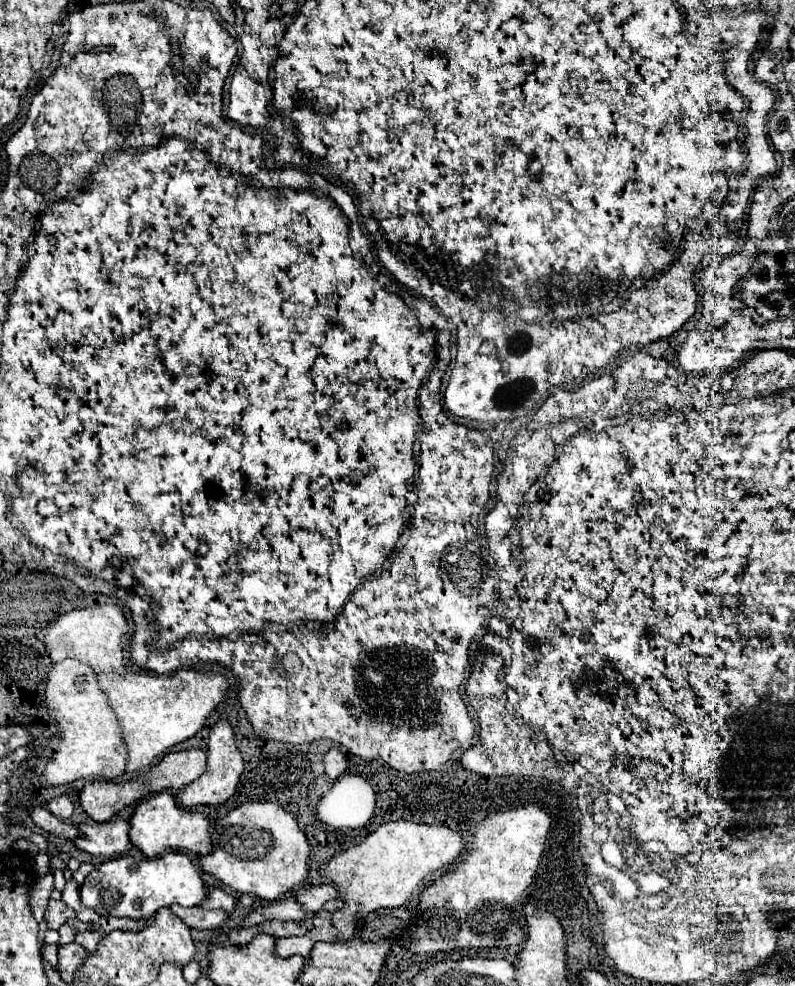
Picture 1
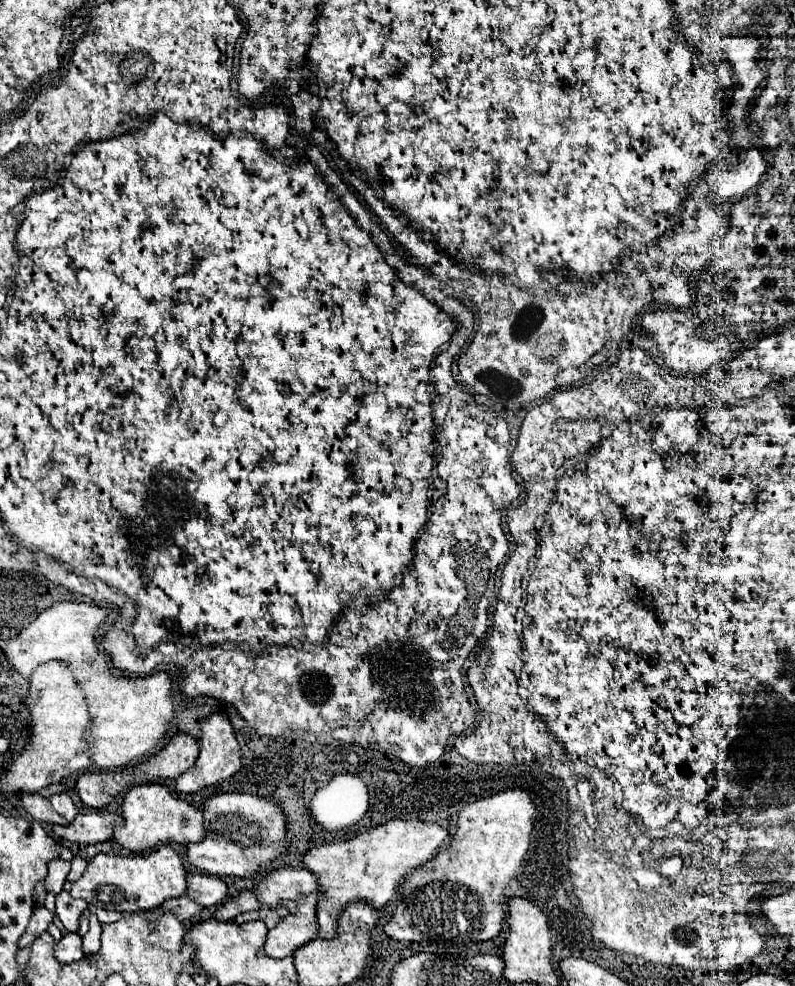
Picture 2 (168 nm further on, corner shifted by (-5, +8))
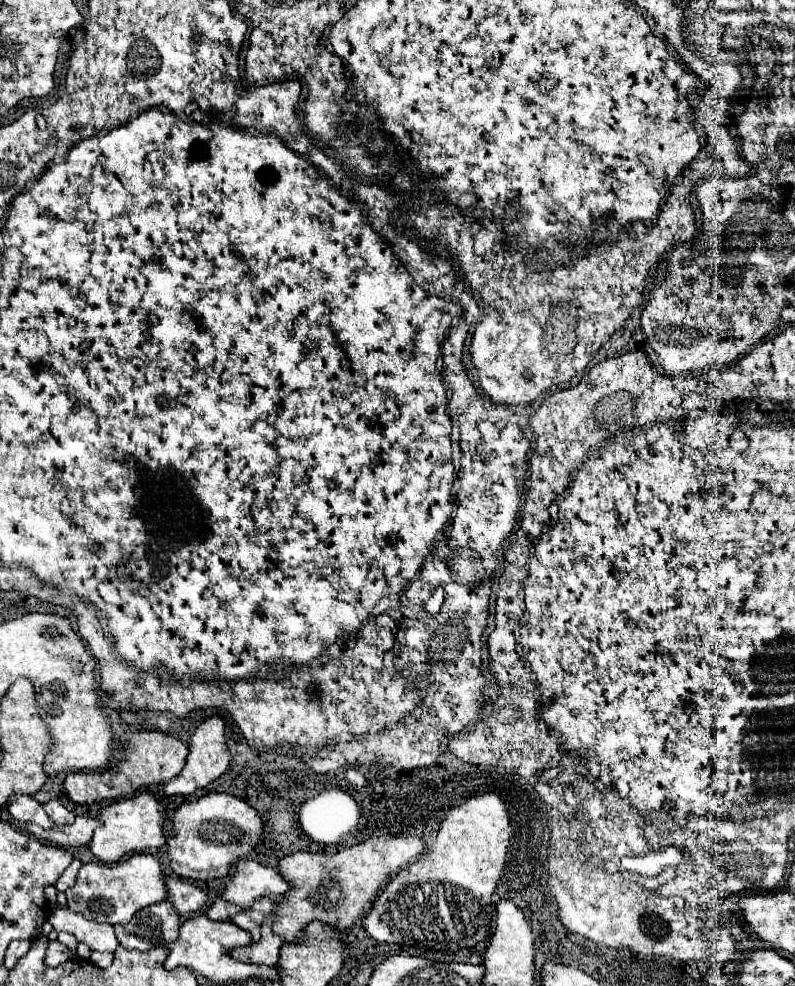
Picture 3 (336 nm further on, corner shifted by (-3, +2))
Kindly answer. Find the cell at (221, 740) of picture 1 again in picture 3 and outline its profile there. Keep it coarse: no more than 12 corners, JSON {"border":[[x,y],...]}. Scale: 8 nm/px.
{"border":[[208,717],[190,739],[186,767],[166,795],[192,795],[230,765],[222,717]]}

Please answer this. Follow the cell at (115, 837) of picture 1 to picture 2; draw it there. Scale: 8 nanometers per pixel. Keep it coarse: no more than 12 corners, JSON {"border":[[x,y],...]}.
{"border":[[110,811],[78,813],[66,827],[52,825],[58,839],[100,843],[112,839],[122,817]]}

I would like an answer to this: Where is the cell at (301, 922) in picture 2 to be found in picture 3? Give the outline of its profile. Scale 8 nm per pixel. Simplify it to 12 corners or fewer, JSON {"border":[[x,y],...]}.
{"border":[[264,919],[258,943],[234,949],[232,957],[254,965],[276,965],[284,937]]}

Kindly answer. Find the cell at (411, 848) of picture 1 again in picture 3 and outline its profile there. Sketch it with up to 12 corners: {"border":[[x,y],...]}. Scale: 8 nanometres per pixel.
{"border":[[386,835],[334,855],[286,855],[292,891],[274,931],[348,929],[412,861],[420,837]]}

